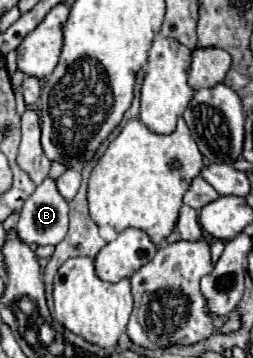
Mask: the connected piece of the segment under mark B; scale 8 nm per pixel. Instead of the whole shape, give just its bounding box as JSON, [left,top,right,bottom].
[16,178,68,248]

